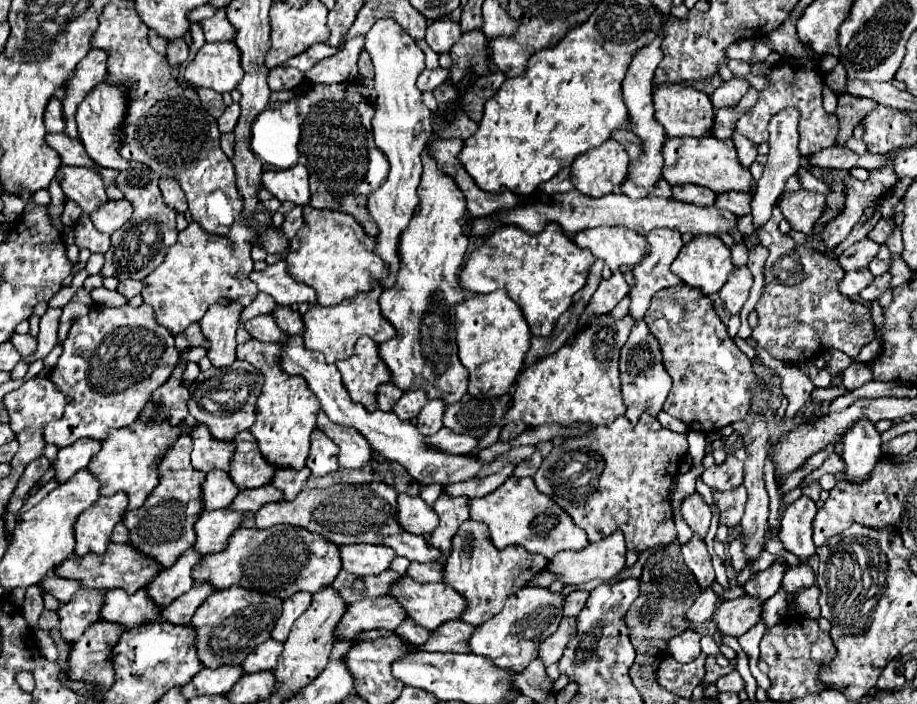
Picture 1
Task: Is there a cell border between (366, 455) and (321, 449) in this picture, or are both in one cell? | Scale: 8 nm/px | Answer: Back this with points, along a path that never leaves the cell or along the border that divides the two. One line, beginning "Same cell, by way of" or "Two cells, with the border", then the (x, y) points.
Two cells, with the border (316, 429), (321, 430), (321, 433), (327, 434), (328, 438), (331, 438), (336, 443), (338, 449), (337, 457), (340, 468)

